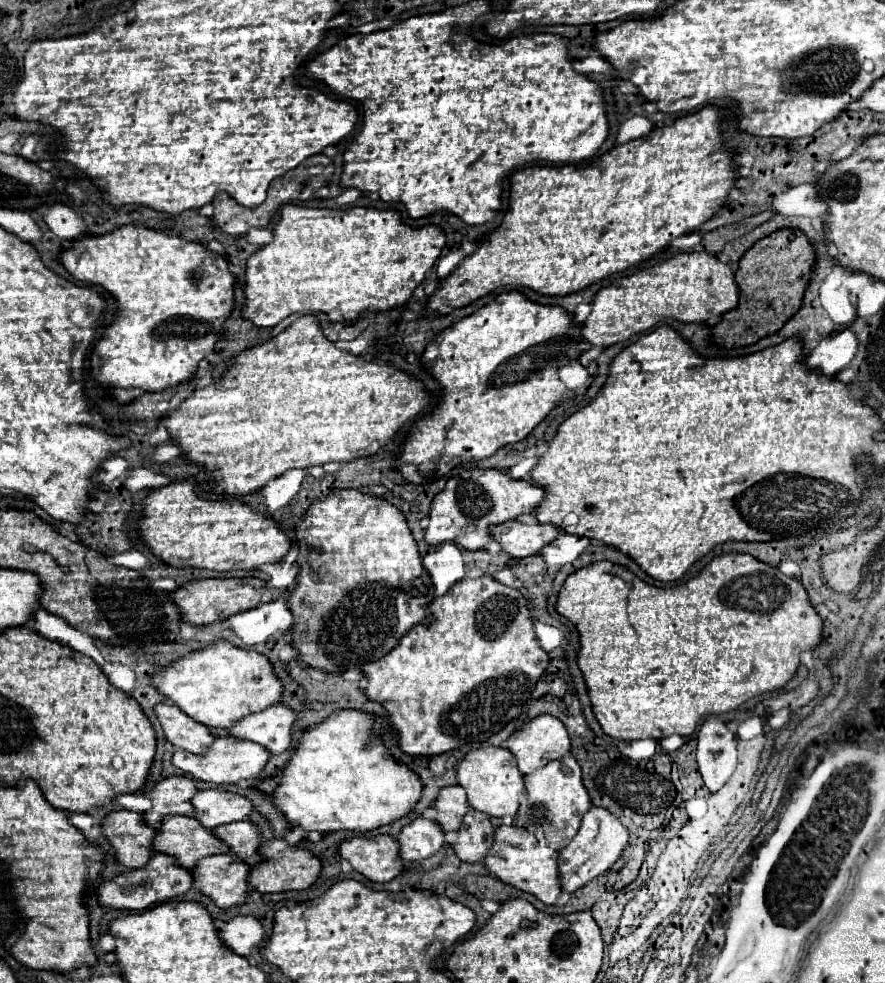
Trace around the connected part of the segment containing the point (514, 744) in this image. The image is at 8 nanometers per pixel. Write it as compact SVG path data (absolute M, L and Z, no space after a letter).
M542 714L514 732L504 746L516 756L520 772L530 774L544 768L548 762L570 754L572 742L566 726L558 718Z

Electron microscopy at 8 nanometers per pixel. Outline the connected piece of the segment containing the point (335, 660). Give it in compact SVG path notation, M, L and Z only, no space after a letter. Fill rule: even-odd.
M340 490L336 494L322 498L322 500L314 500L312 506L308 508L308 512L304 514L304 518L300 520L294 540L300 540L300 554L298 554L300 574L298 574L298 588L292 590L292 594L288 598L288 606L294 614L292 640L294 640L296 650L302 656L302 660L308 666L322 668L322 670L332 672L332 674L342 674L348 668L360 668L362 664L368 664L368 662L374 662L374 660L380 660L382 656L386 656L386 652L390 652L390 648L394 648L394 644L398 644L398 640L402 640L402 636L406 636L406 630L414 628L414 624L430 620L430 612L426 612L426 608L434 600L434 584L432 584L430 576L426 574L426 570L422 568L422 556L420 556L418 546L412 538L406 516L396 506L392 506L390 502L386 502L382 498L366 496L358 490Z

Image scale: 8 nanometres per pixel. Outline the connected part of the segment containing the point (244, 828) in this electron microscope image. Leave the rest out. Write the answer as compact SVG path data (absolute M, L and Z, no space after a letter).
M238 820L238 822L230 822L230 824L222 824L218 828L214 828L214 834L218 838L222 838L232 854L236 854L240 860L248 862L250 866L258 866L260 864L260 854L258 854L258 846L260 846L260 830L254 822L250 820Z

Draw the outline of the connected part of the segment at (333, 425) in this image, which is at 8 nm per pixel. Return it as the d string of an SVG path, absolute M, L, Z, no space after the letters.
M302 316L298 318L290 328L286 328L282 334L270 338L268 342L260 344L260 346L254 346L250 350L244 350L242 354L238 354L232 362L230 362L230 370L222 376L220 382L212 382L204 388L198 388L194 390L178 410L170 412L168 414L168 432L170 432L170 438L174 438L180 448L182 448L182 454L194 462L194 464L200 464L204 466L210 474L214 474L214 480L216 480L216 486L214 490L218 494L230 494L230 496L244 496L244 494L250 494L250 492L256 492L260 490L264 484L268 484L270 480L282 476L284 472L288 470L294 470L294 468L310 468L310 466L322 466L326 462L342 462L342 460L356 460L356 458L364 458L364 456L372 456L376 454L382 446L386 446L394 434L408 422L414 422L418 418L418 414L422 414L428 406L430 406L430 400L432 400L432 394L422 390L424 388L424 382L414 378L412 374L406 374L402 370L396 370L396 368L390 368L390 364L376 364L376 362L366 362L358 356L352 356L348 354L346 350L342 348L336 348L336 344L332 340L328 340L322 332L322 326L320 322L316 320L316 316Z

